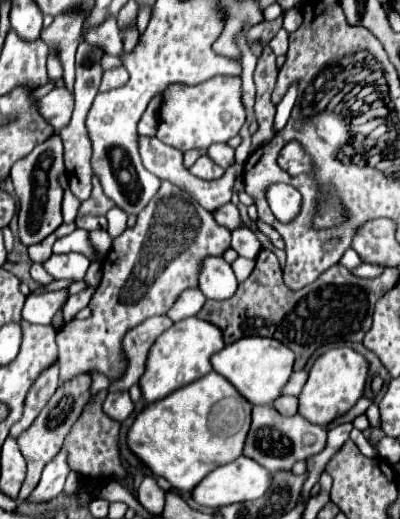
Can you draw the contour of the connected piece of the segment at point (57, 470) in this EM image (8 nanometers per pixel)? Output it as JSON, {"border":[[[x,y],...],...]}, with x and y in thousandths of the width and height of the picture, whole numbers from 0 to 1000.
{"border":[[[153,865],[118,892],[93,942],[73,954],[68,965],[98,965],[103,969],[103,965],[123,965],[123,961],[143,958],[158,946],[158,934],[163,934],[163,923],[168,923],[173,911],[178,911],[178,900],[168,892],[168,869]]]}

